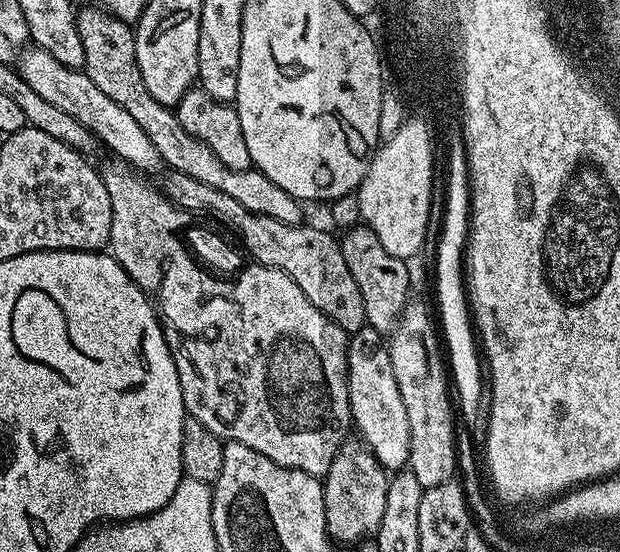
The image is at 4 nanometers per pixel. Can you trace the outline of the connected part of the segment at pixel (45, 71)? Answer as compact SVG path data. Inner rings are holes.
M35 44L20 51L18 69L22 80L26 80L26 84L30 84L30 88L34 88L38 96L42 96L42 100L74 116L78 124L85 126L103 145L105 142L124 161L121 163L129 164L140 172L161 165L154 144L150 144L150 136L146 136L146 132L138 128L138 123L130 117L130 112L126 112L126 108L118 108L118 104L114 104L114 100L110 100L106 92L101 92L98 84L94 84L94 80L90 80L90 76L84 73L83 69L75 70L62 64L62 60L54 60L50 52Z

